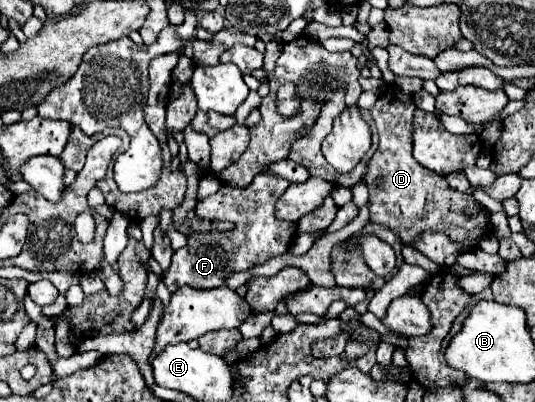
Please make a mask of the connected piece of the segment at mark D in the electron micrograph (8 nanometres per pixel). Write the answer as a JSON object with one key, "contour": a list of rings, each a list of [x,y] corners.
{"contour":[[[379,94],[371,116],[379,130],[379,150],[367,162],[363,180],[369,190],[371,222],[389,226],[405,244],[419,236],[419,232],[445,232],[451,240],[461,242],[465,248],[475,246],[483,236],[493,234],[489,212],[483,210],[477,218],[465,218],[465,208],[473,208],[477,202],[465,192],[453,190],[443,176],[425,170],[411,154],[413,144],[413,112],[415,104],[407,94]]]}

